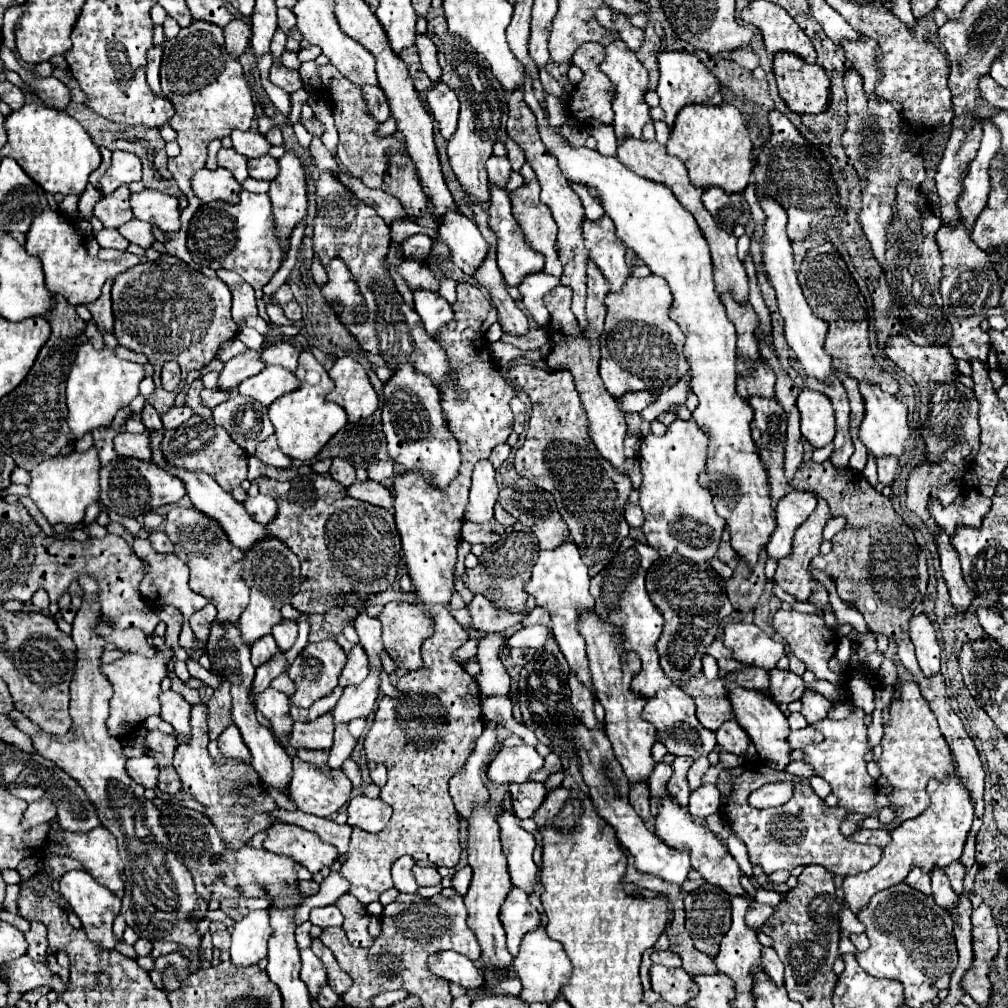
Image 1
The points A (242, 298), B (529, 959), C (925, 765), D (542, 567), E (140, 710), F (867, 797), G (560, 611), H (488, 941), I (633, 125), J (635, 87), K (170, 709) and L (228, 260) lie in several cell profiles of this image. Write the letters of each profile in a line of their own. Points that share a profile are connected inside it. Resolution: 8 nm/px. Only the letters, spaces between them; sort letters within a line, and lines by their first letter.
A
B
C
D G
E
F
H
I J
K
L

